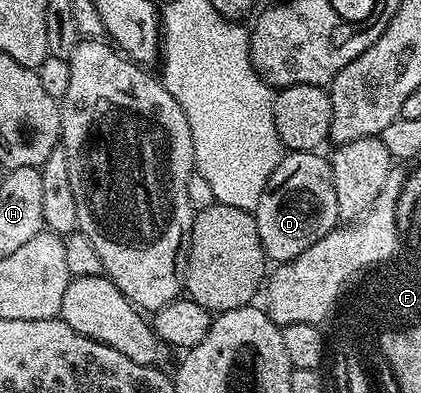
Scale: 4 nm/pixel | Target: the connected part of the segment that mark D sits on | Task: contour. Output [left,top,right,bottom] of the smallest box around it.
[253,150,341,264]

